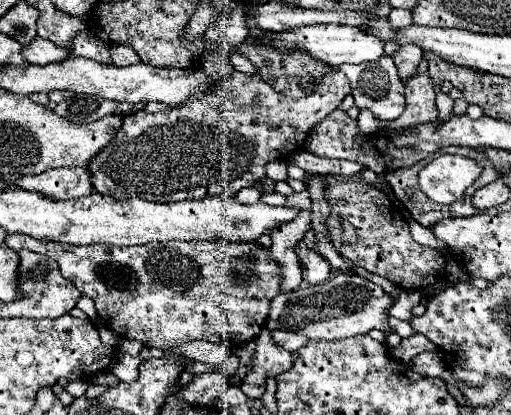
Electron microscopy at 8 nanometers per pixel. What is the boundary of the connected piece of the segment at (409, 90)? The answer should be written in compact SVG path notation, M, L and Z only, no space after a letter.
M428 72L412 74L412 78L404 80L404 86L406 86L406 110L398 120L392 122L392 128L436 120L438 110L434 104L436 94L432 76L428 76Z

